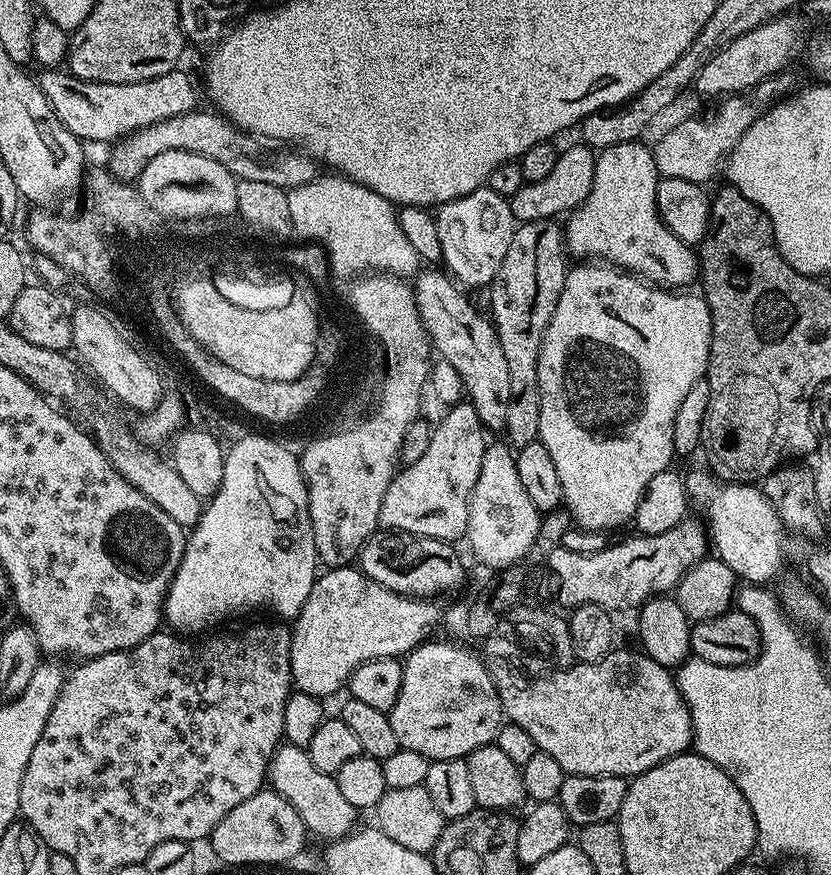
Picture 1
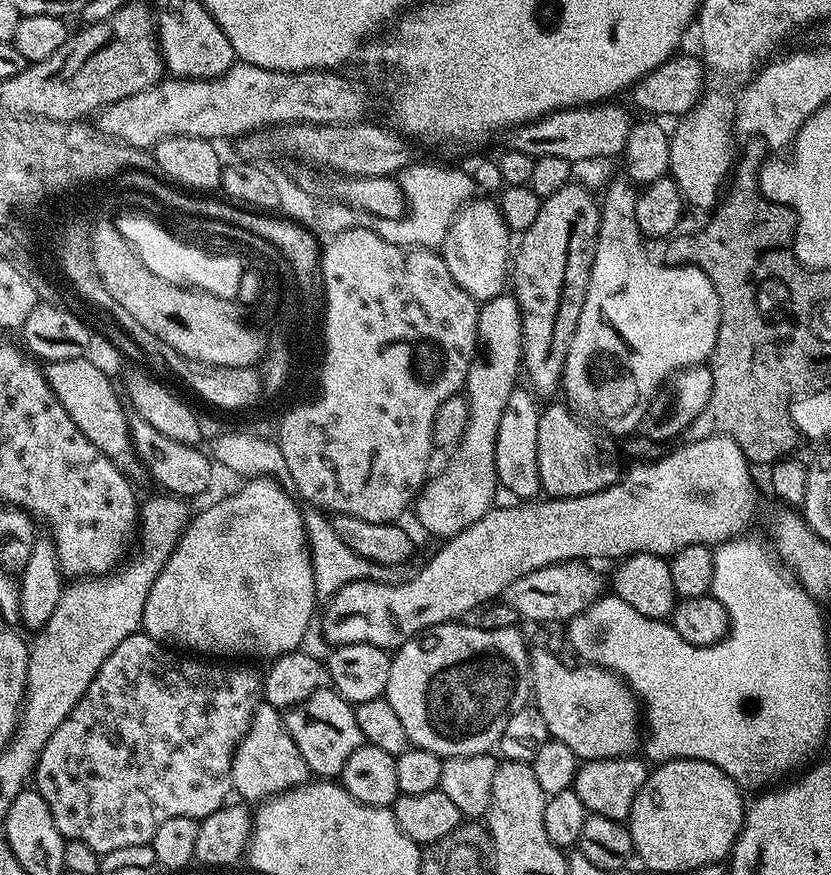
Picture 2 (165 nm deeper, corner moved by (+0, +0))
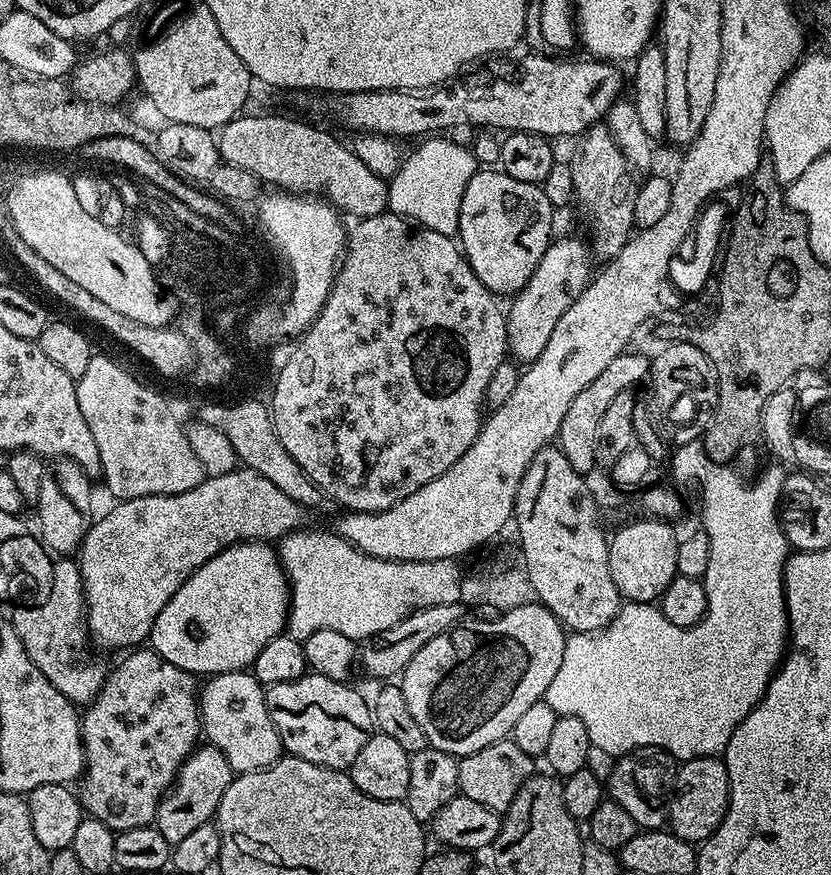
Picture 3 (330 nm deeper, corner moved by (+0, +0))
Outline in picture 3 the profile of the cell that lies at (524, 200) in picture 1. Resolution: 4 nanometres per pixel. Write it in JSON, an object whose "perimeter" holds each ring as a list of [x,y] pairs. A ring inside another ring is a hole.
{"perimeter":[[[499,170],[473,174],[462,196],[458,243],[474,274],[497,297],[511,298],[524,289],[553,239],[552,215],[552,203],[541,185],[518,182]]]}

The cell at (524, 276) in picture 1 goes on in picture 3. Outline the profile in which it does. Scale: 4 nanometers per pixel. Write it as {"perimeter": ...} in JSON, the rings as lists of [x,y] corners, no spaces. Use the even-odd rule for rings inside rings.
{"perimeter":[[[601,122],[593,128],[587,128],[580,133],[575,144],[576,149],[570,157],[576,187],[574,200],[577,205],[580,203],[588,219],[588,228],[592,231],[591,255],[597,261],[607,262],[613,260],[634,235],[634,198],[638,180],[635,180],[637,177],[629,168],[624,152],[614,142],[607,123]]]}

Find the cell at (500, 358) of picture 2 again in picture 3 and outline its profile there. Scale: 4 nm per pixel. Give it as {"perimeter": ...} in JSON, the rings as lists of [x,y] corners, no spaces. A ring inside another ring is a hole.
{"perimeter":[[[572,236],[553,239],[542,254],[542,262],[534,270],[526,286],[511,297],[506,308],[508,321],[508,352],[516,355],[517,361],[531,362],[546,350],[546,342],[550,342],[550,333],[558,326],[558,318],[566,314],[566,310],[582,294],[590,277],[593,275],[593,257],[587,243],[575,240]]]}

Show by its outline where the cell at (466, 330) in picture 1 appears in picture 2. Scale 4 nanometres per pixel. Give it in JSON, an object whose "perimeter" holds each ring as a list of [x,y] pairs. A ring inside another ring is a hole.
{"perimeter":[[[517,386],[510,394],[508,410],[498,422],[498,436],[494,450],[496,478],[501,489],[513,492],[515,499],[528,502],[541,495],[538,474],[538,418],[542,411],[537,397],[527,387]],[[525,388],[525,389],[524,389]],[[536,403],[538,403],[536,405]]]}

